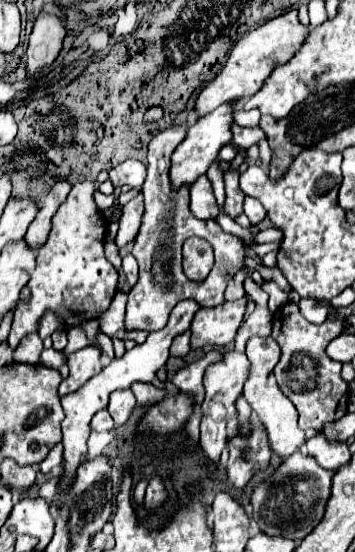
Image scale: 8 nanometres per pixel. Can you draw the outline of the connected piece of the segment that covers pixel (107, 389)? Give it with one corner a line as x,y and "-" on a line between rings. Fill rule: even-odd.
181,300
169,316
169,322
165,328
149,332
147,340
143,344
137,344
133,350
125,352
123,358
115,358
109,366
105,366
99,374
95,374
85,386
81,386
79,390
65,394
61,398
63,410
65,410
65,420
63,420
63,448
65,448
65,462
61,468
61,486
69,486
69,478
73,478
73,470
77,470
77,466
81,464
81,460
87,456
87,438
89,438
89,422
93,418
95,412
99,412
101,408
107,406
109,402
109,394
115,390
125,390
129,388
133,382
153,382
154,386
163,389
165,384
155,378
155,372
167,362
169,358
169,346
173,342
173,338
185,330
189,330
191,320
195,316
195,312
199,310
197,302
193,300

